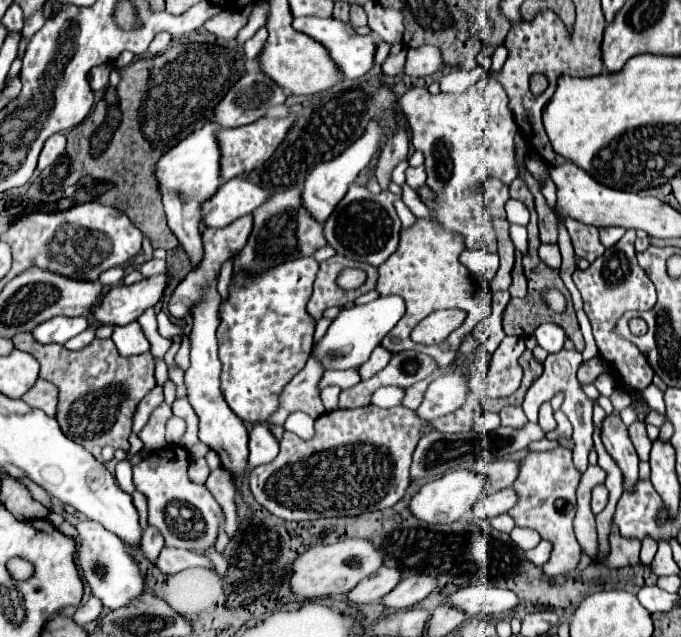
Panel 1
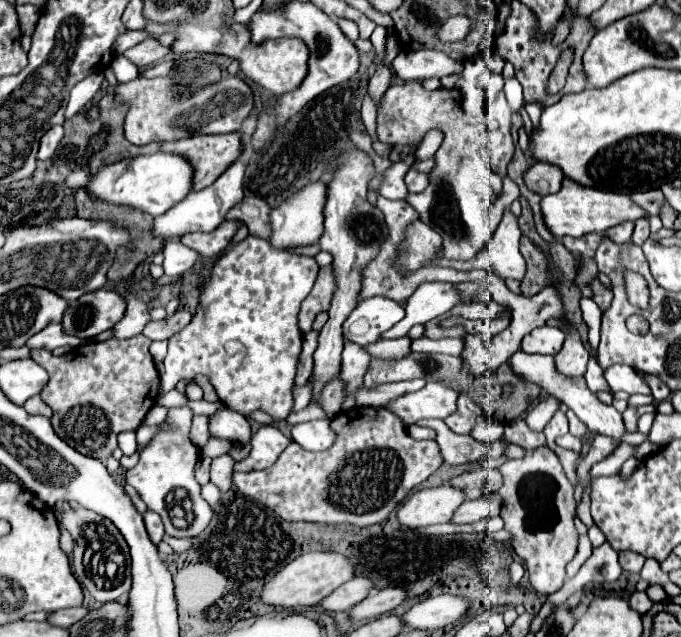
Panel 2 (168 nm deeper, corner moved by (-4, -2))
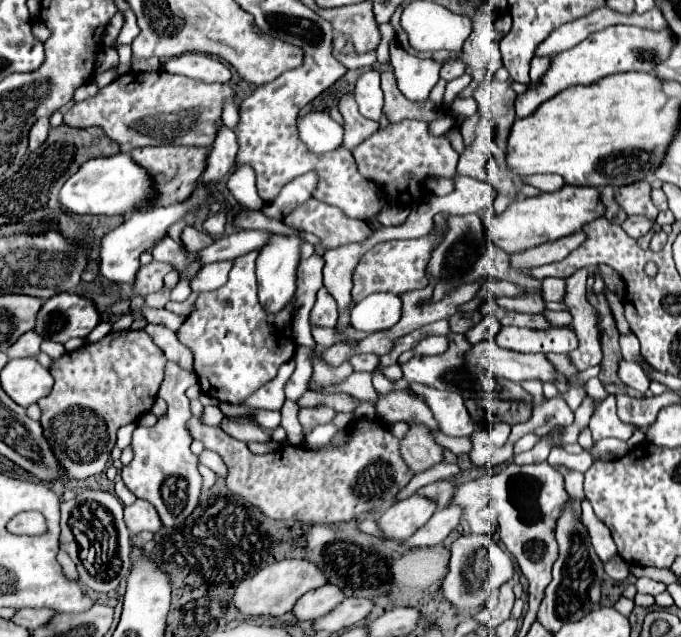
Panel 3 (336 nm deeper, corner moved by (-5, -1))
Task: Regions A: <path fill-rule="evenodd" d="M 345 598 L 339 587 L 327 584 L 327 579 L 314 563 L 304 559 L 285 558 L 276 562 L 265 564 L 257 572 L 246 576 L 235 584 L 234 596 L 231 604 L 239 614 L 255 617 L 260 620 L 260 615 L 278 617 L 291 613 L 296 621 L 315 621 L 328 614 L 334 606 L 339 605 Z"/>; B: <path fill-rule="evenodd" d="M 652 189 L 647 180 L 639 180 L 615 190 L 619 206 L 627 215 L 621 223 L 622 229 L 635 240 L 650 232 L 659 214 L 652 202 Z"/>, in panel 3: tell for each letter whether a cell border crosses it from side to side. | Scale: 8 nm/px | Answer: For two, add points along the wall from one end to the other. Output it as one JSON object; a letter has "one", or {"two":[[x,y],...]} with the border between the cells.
{"A":{"two":[[326,584],[304,592],[293,604],[291,612]]},"B":{"two":[[627,216],[645,214],[653,221]]}}

